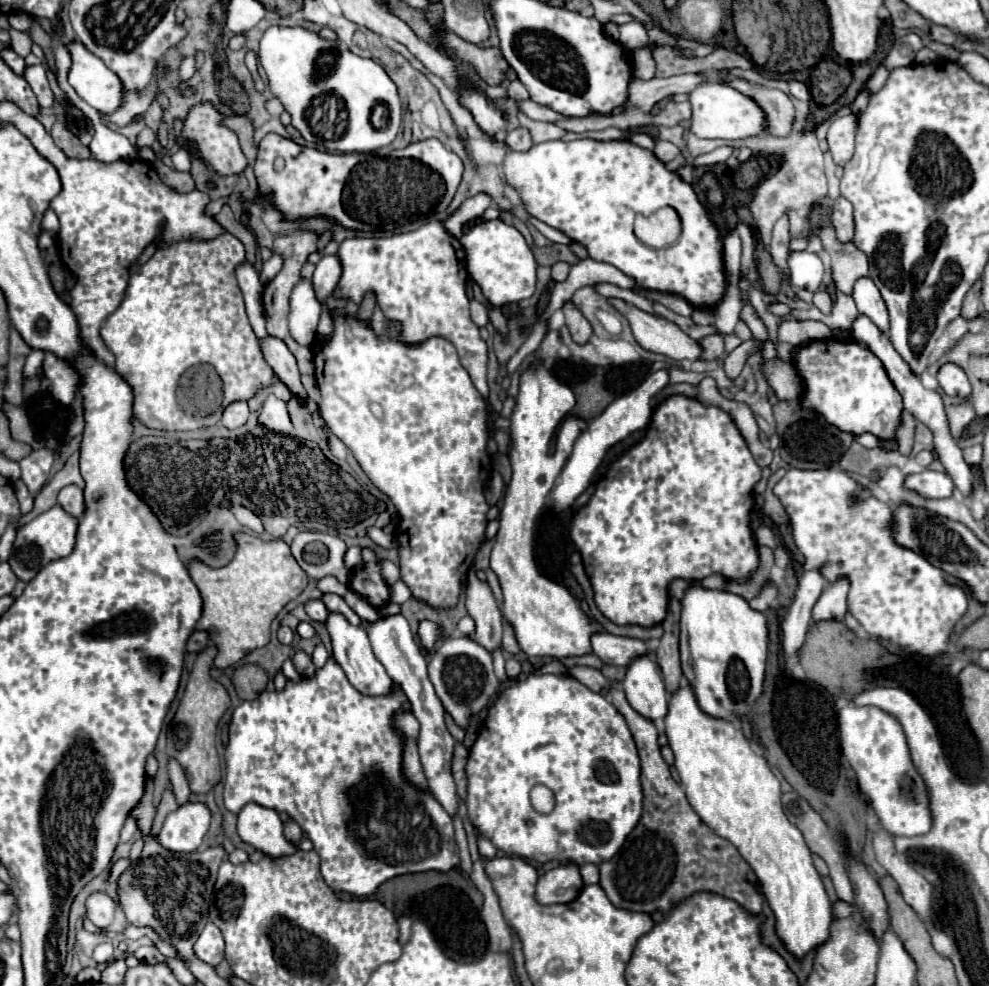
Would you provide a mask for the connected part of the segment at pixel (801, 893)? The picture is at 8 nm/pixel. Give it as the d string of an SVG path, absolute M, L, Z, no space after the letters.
M689 686L679 688L669 698L669 712L665 716L665 734L675 754L675 768L679 772L681 784L685 786L685 792L693 810L701 816L705 824L709 824L709 828L713 828L719 836L729 840L755 870L761 882L761 890L775 914L775 932L779 940L783 942L783 946L787 948L787 952L793 954L797 960L801 960L811 950L817 950L819 946L823 946L831 938L833 904L825 892L821 874L817 872L813 864L813 854L803 834L799 832L797 826L793 826L787 820L781 808L779 780L769 770L765 758L757 756L751 750L745 736L737 732L731 722L713 720L711 716L705 716Z

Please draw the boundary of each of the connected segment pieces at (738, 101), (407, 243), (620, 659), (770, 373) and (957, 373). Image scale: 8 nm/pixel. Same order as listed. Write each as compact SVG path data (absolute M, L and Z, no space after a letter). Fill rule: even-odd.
M707 82L701 84L701 88L695 88L689 94L689 100L693 104L693 124L691 132L699 138L723 138L723 140L741 140L751 136L765 134L767 128L767 114L763 108L749 96L741 94L739 90L721 84L721 82Z
M429 222L415 232L389 238L345 240L339 244L337 258L343 274L335 288L335 298L361 304L365 294L373 292L385 320L399 324L399 340L407 346L419 346L433 336L449 340L457 348L473 386L487 398L487 346L469 314L465 252L441 222Z
M609 632L593 634L591 646L593 646L593 654L611 666L629 666L629 662L633 662L645 654L651 654L647 642L613 636Z
M773 340L761 342L761 372L767 378L769 386L777 400L795 400L801 394L801 380L791 362L783 362L777 354Z
M943 364L937 372L937 380L939 380L939 386L943 388L943 392L949 396L965 398L971 394L971 384L967 380L967 374L957 364Z

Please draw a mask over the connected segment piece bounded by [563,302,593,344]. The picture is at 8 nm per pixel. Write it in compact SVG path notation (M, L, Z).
M567 302L563 306L563 314L565 314L565 320L567 320L567 328L573 336L573 340L577 344L585 344L589 338L591 338L591 324L587 322L587 318L581 314L581 310L573 304L573 302Z

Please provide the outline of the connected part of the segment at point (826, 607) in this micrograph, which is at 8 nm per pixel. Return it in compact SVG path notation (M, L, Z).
M837 580L829 584L813 608L813 622L821 620L843 622L847 614L847 590L849 590L847 580Z

